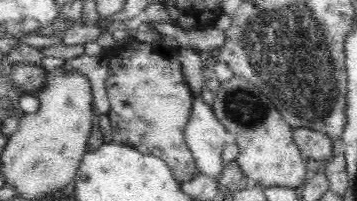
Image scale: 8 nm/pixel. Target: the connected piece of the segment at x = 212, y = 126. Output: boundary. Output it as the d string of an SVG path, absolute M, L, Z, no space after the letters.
M193 96L193 109L185 125L185 142L196 160L197 173L219 177L226 163L222 159L226 141L225 127L213 109L200 96Z

